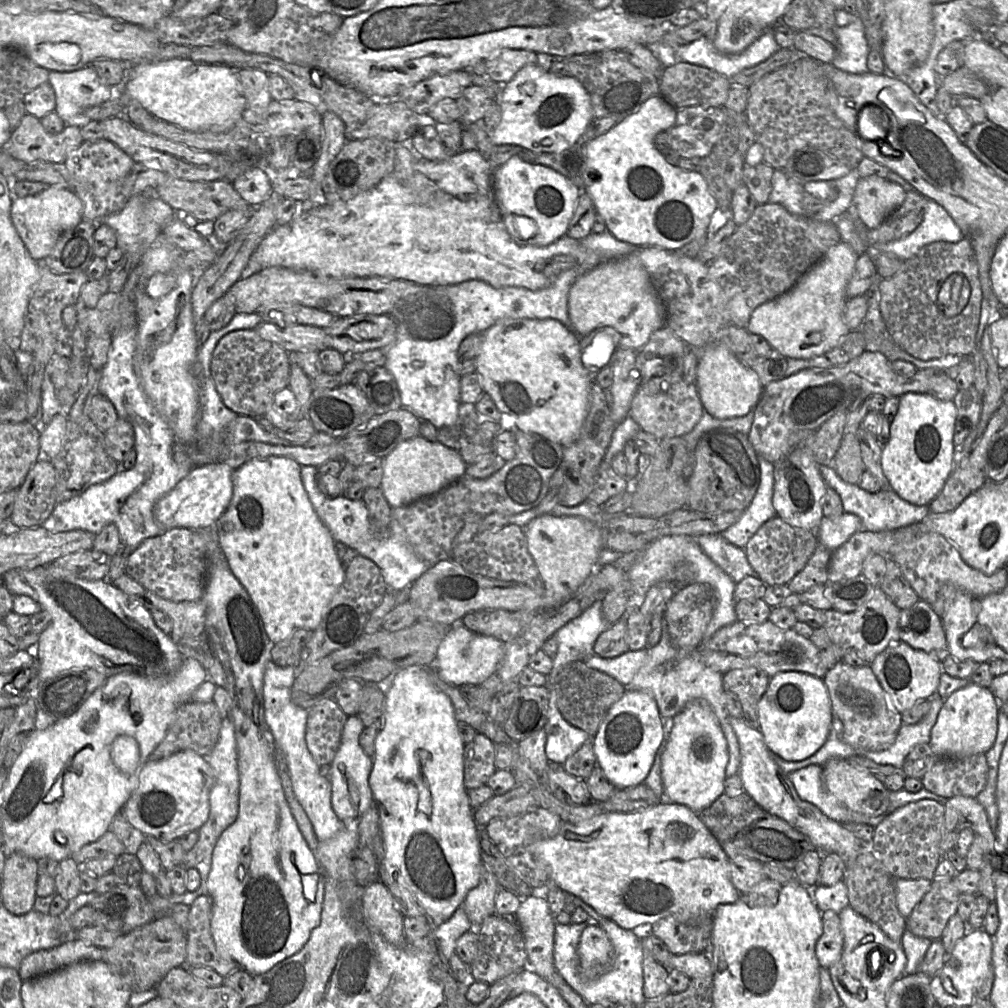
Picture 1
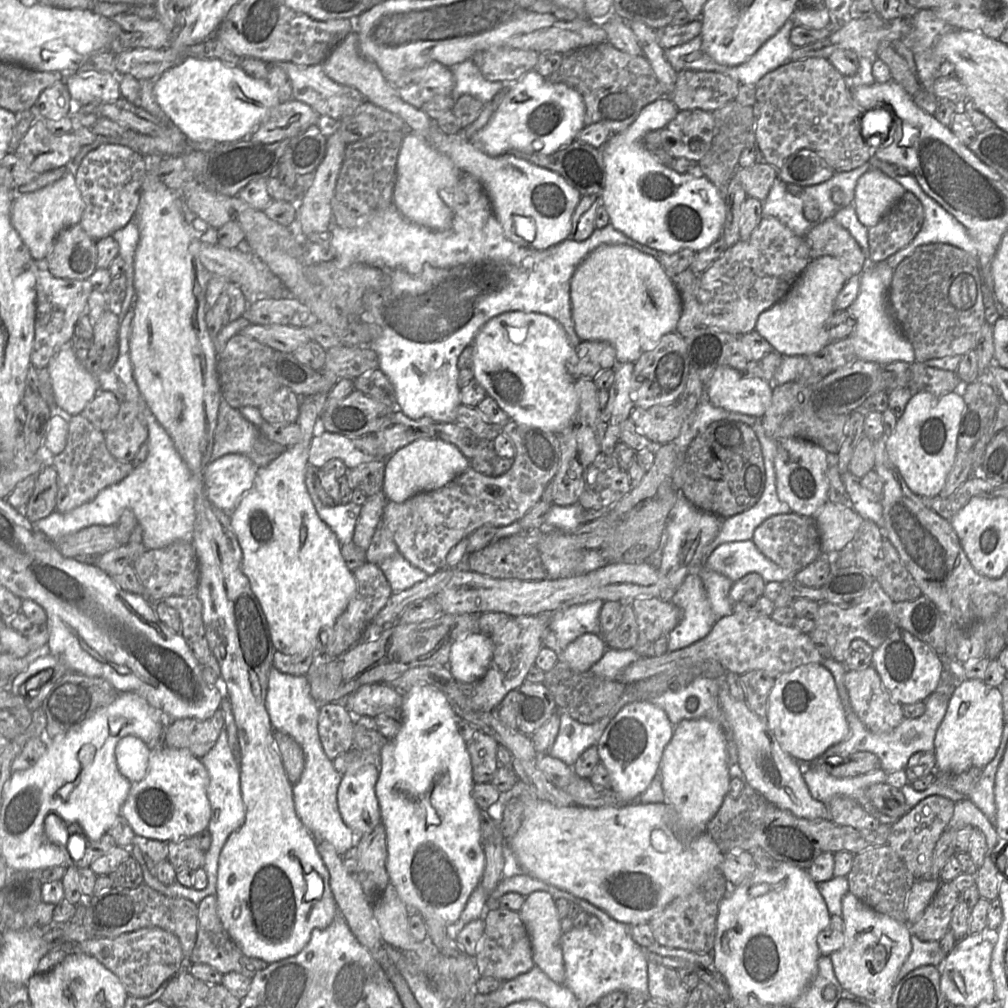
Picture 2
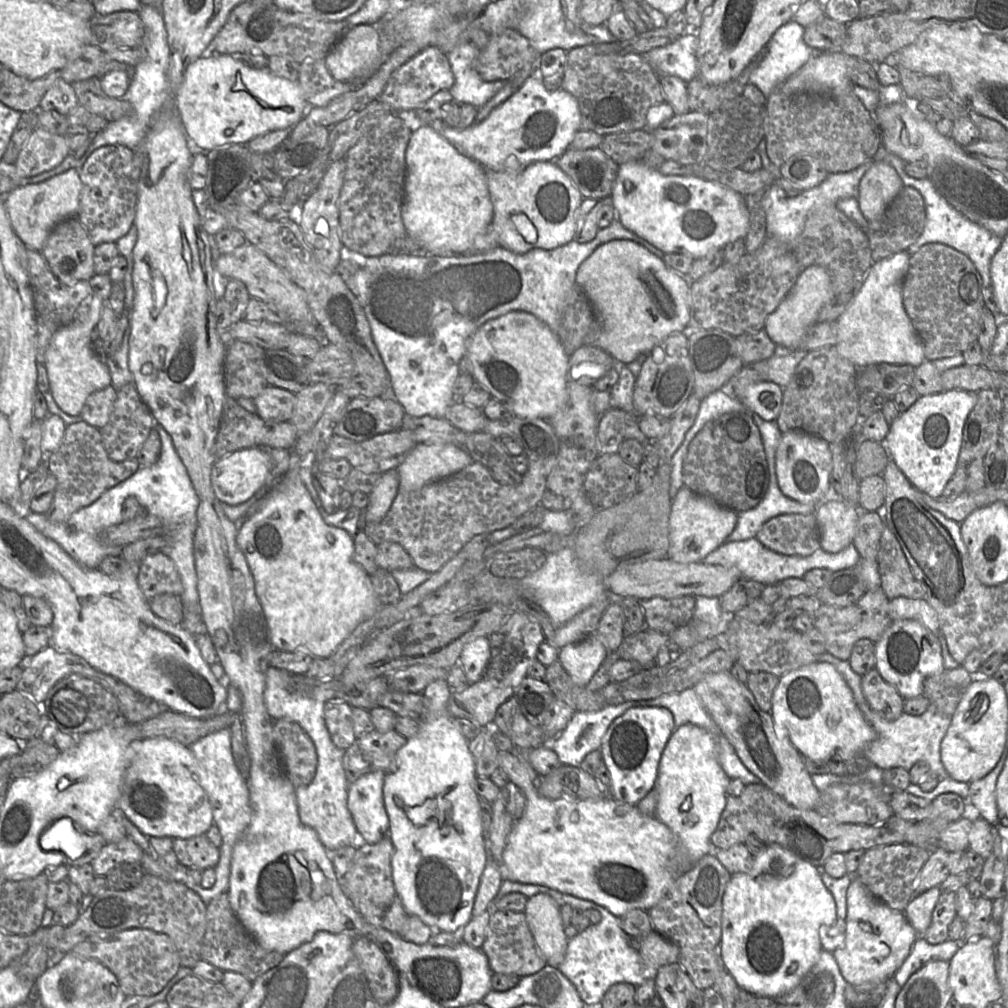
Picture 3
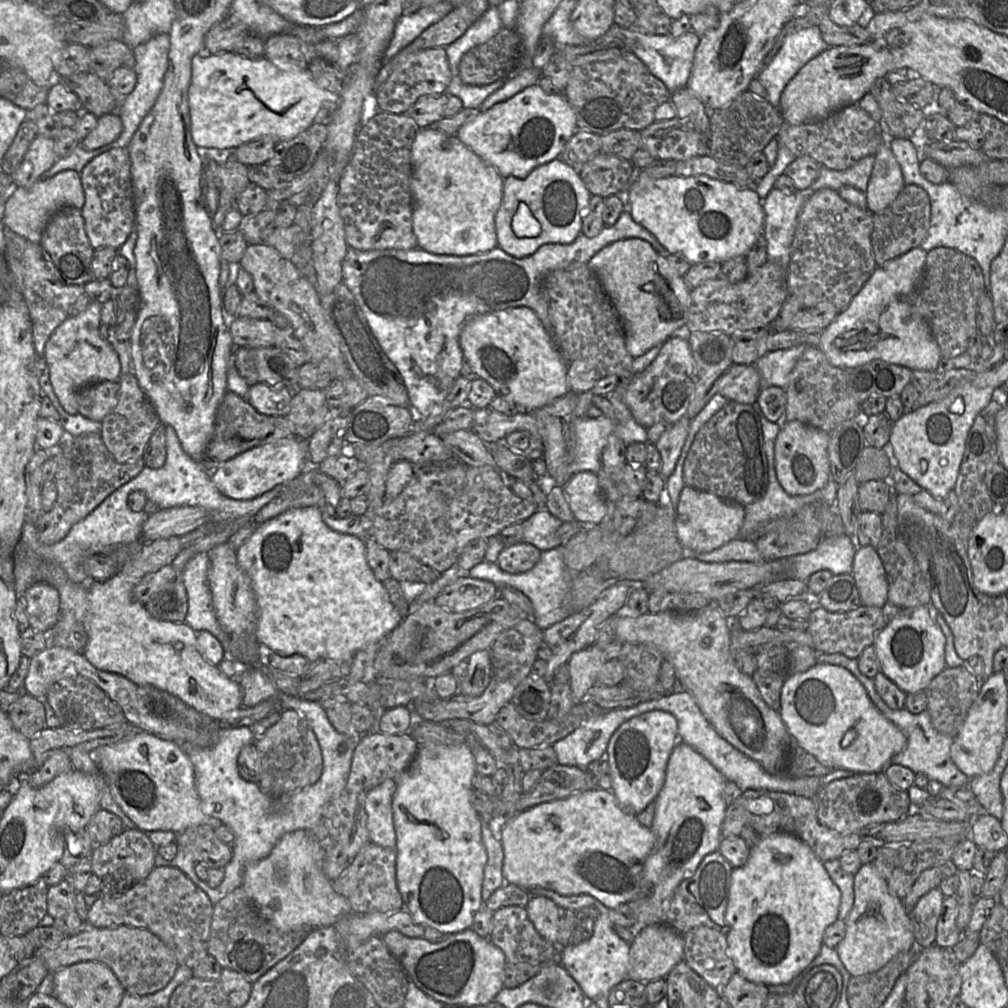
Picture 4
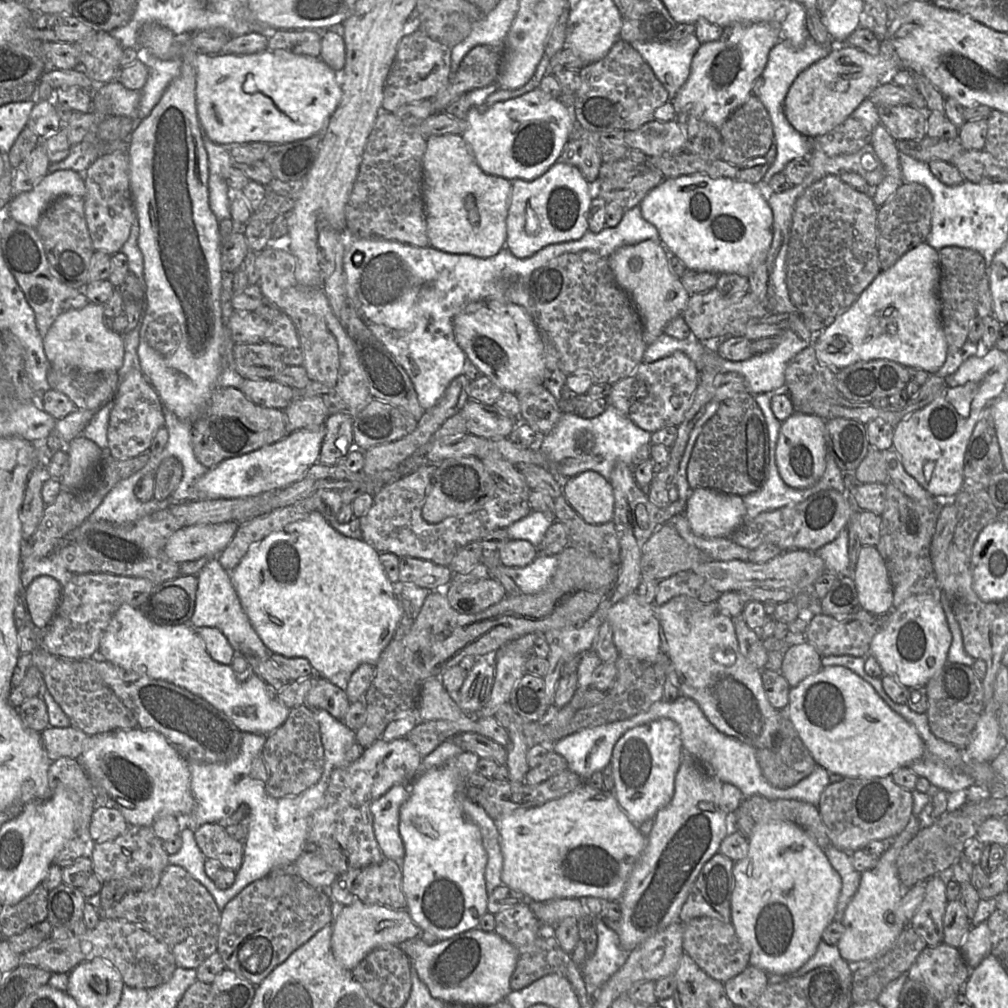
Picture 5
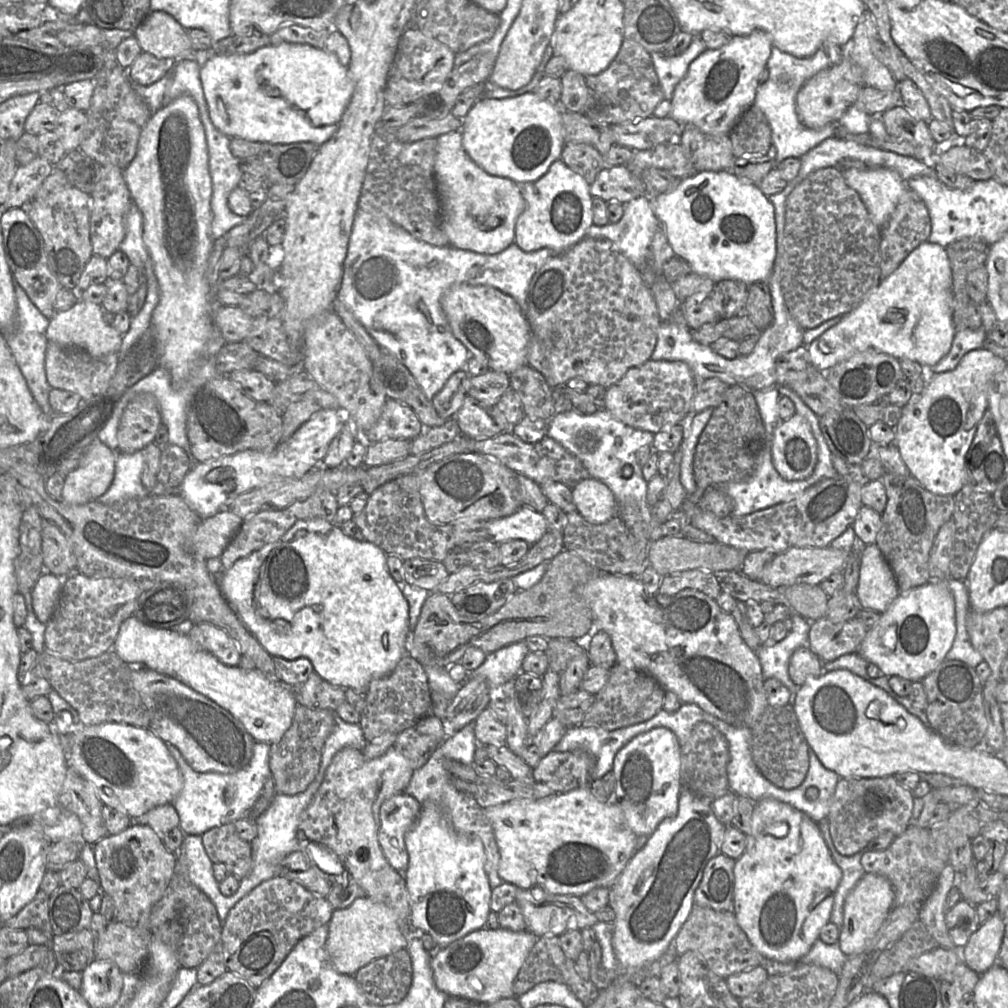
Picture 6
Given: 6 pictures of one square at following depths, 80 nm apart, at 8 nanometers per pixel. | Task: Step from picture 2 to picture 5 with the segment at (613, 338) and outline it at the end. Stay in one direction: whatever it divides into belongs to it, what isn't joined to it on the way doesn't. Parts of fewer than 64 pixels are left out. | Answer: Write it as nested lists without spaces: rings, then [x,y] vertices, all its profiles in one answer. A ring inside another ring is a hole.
[[[651,240],[620,247],[608,258],[617,284],[630,296],[640,315],[647,345],[664,333],[673,318],[683,315],[690,297],[681,279],[671,270],[669,258],[664,247]]]

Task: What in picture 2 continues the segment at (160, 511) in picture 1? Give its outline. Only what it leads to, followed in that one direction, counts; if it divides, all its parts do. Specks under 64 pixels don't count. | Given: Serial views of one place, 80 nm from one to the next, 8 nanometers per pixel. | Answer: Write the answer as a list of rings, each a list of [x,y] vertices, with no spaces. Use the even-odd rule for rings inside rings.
[[[226,454],[209,462],[203,472],[209,501],[225,512],[233,511],[253,486],[257,470],[246,454]]]

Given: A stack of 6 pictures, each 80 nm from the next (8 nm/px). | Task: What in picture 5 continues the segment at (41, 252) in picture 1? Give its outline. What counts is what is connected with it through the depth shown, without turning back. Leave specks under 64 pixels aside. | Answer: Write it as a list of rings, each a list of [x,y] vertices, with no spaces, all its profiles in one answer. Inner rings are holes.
[[[59,170],[47,174],[32,191],[21,192],[8,204],[9,215],[14,220],[36,228],[46,208],[62,196],[85,198],[83,176],[74,170]]]

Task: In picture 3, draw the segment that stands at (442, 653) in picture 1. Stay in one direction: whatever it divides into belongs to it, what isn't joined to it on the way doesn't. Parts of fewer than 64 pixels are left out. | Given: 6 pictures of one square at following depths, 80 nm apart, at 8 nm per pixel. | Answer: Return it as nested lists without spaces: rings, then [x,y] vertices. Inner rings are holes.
[[[479,637],[463,648],[458,664],[465,672],[470,685],[483,677],[490,659],[489,637]]]

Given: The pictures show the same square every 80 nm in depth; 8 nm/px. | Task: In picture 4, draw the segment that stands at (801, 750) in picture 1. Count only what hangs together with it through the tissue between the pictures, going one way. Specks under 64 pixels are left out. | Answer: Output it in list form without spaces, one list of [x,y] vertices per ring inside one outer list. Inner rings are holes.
[[[817,663],[805,672],[787,676],[781,690],[779,714],[791,737],[820,763],[856,774],[883,772],[891,758],[907,745],[905,734],[875,706],[862,683],[846,668]]]

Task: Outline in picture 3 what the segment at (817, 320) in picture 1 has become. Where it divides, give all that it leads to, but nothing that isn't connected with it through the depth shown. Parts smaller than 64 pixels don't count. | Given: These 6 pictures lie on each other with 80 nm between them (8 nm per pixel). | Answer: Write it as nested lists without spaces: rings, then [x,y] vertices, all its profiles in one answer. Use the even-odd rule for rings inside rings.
[[[819,265],[808,266],[801,271],[795,284],[777,308],[767,316],[764,330],[778,347],[797,350],[801,348],[808,329],[817,322],[821,308],[834,296],[828,271]]]

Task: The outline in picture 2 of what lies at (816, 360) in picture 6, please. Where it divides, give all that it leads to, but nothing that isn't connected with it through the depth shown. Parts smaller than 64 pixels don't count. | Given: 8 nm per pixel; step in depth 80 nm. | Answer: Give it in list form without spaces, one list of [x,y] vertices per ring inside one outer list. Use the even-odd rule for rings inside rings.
[[[885,261],[868,263],[861,273],[859,293],[847,309],[855,320],[855,327],[848,336],[854,346],[858,359],[885,365],[895,361],[915,362],[912,344],[902,334],[889,310],[887,293],[894,268]]]

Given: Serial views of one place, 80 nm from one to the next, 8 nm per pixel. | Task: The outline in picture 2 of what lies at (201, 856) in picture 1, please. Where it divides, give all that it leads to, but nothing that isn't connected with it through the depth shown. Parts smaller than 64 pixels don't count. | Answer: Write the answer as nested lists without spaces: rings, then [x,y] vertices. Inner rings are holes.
[[[225,726],[221,730],[215,745],[201,758],[201,760],[209,774],[207,795],[211,805],[211,818],[207,827],[207,830],[211,835],[211,845],[206,851],[205,862],[202,867],[207,874],[208,884],[206,888],[196,890],[192,887],[184,887],[177,881],[171,885],[164,885],[157,879],[156,871],[152,872],[149,869],[145,856],[141,856],[143,882],[145,884],[166,896],[186,898],[196,905],[198,905],[205,897],[215,895],[220,852],[228,837],[243,825],[246,817],[246,810],[241,793],[239,766],[230,747]]]

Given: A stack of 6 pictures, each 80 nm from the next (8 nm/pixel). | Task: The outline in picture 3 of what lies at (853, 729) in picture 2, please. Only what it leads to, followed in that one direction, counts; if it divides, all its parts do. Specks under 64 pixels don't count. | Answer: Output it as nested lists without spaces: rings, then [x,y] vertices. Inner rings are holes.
[[[825,652],[817,655],[817,661],[830,663],[838,670],[851,688],[854,699],[864,718],[876,730],[877,738],[862,752],[862,754],[868,758],[871,765],[883,770],[893,767],[902,767],[909,771],[917,761],[925,761],[928,763],[930,770],[935,773],[939,779],[949,776],[941,761],[940,747],[941,741],[951,723],[951,717],[941,713],[933,704],[929,703],[926,711],[919,716],[903,712],[896,720],[886,720],[870,707],[862,691],[862,675],[853,671],[848,660],[840,660],[828,652]]]

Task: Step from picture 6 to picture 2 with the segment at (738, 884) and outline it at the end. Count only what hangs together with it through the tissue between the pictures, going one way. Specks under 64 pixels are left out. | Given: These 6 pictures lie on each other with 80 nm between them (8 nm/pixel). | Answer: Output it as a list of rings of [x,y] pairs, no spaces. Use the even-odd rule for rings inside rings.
[[[779,862],[771,870],[757,868],[744,883],[731,887],[721,900],[712,954],[717,970],[733,995],[752,995],[763,1004],[790,1006],[813,980],[820,951],[818,935],[830,923],[831,914],[807,870]]]

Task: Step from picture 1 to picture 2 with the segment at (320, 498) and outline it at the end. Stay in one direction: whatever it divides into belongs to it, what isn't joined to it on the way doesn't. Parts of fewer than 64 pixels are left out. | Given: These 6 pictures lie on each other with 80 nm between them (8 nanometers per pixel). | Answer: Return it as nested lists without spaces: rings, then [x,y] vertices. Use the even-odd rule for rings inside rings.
[[[308,465],[305,472],[305,485],[320,519],[335,533],[341,544],[348,544],[354,535],[354,526],[362,506],[352,502],[327,506],[320,500],[315,489],[315,473],[318,468]],[[400,552],[383,560],[378,566],[389,581],[393,593],[409,589],[429,577],[426,572],[412,565]]]

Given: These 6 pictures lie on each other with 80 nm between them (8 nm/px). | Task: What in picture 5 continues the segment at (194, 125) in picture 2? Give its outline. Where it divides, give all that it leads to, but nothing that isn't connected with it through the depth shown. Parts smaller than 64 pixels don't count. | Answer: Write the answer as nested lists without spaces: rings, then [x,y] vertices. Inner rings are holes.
[[[266,49],[254,54],[205,54],[197,50],[195,76],[197,115],[203,134],[223,145],[249,142],[271,145],[309,138],[322,130],[342,97],[340,72],[334,71],[320,57],[285,50]]]

